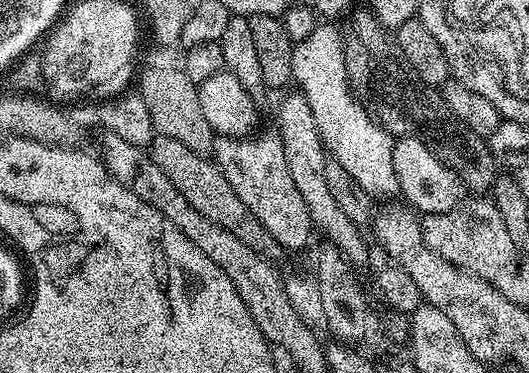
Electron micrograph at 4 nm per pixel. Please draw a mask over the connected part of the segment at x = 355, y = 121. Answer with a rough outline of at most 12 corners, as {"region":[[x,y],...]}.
{"region":[[316,24],[291,76],[330,156],[375,199],[398,194],[395,141],[345,75],[343,35]]}

